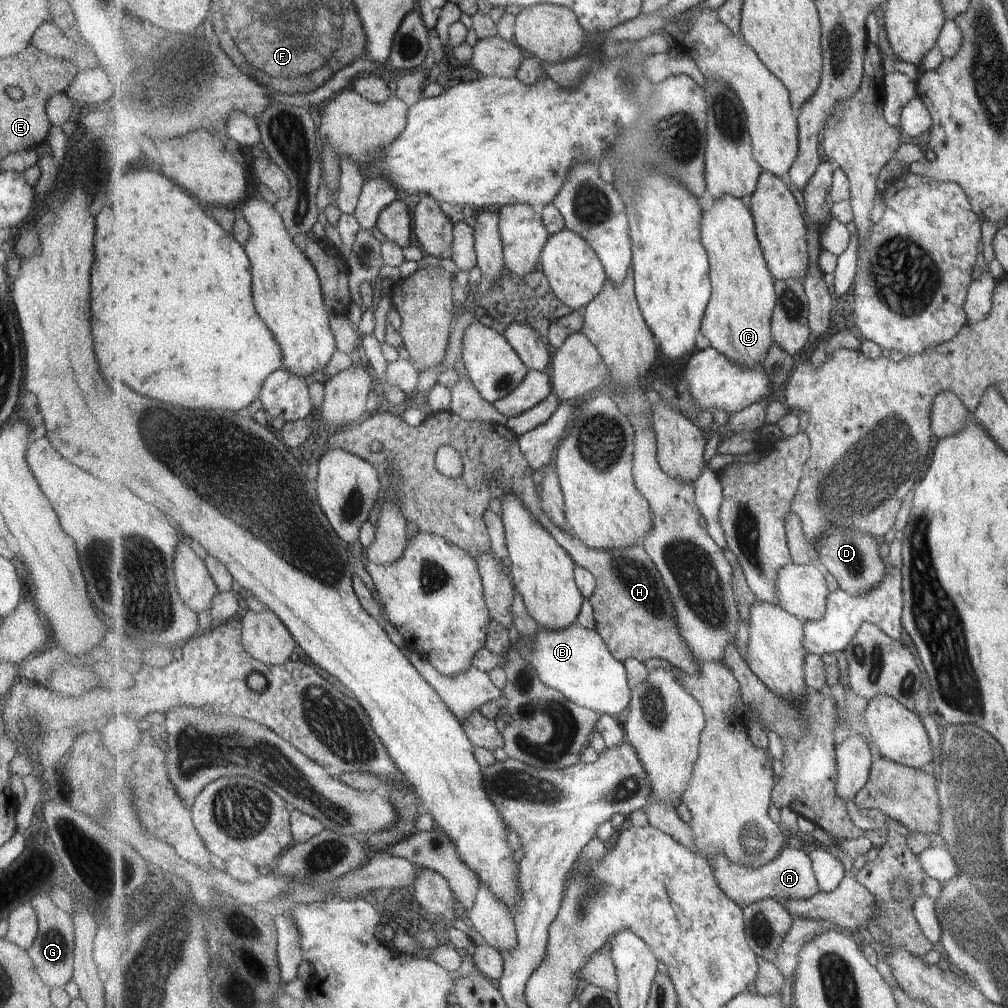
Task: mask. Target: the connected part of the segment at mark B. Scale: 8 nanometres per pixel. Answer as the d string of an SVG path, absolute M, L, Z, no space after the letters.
M578 623L557 632L542 628L535 638L519 639L515 646L525 658L525 662L529 662L533 669L539 672L539 678L546 686L559 690L577 706L611 717L621 714L627 706L630 707L632 689L626 666L614 657L596 629L589 630Z

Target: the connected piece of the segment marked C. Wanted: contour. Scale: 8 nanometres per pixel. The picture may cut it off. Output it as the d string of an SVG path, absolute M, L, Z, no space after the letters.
M731 194L718 199L710 211L704 212L701 232L703 246L710 258L712 283L712 298L702 321L702 335L710 341L710 347L726 355L734 364L745 369L757 369L767 359L774 344L772 317L778 305L778 296L774 274L759 242L754 214L750 212L748 201Z

